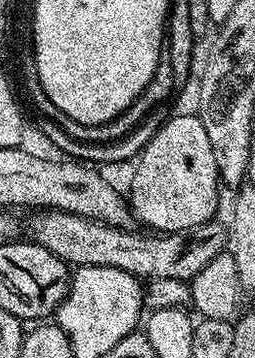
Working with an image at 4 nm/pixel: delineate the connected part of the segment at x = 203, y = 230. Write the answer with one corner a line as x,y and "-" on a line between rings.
56,208
36,210
31,213
32,221
28,224
28,232
35,243
46,246
58,259
69,266
114,266
118,270
126,270
126,274
136,277
141,282
154,278
178,278
191,282
200,270
211,259
226,248
226,228
223,223
209,222
191,228
185,232
170,232
167,234
144,234
142,236
132,228
116,228
112,224
103,224
101,220
91,220
73,212
59,212

